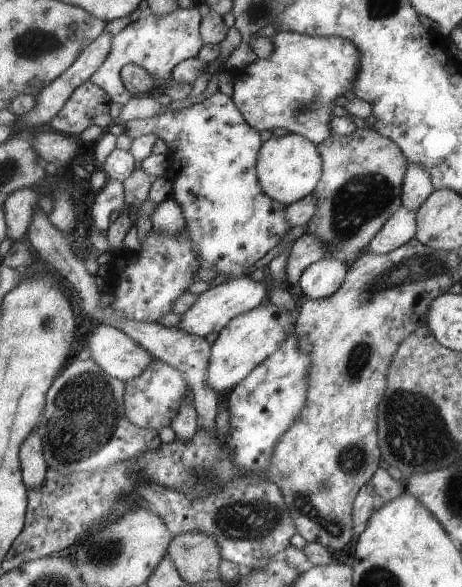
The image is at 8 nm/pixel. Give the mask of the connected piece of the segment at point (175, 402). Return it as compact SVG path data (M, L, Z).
M152 360L146 369L134 379L124 382L122 403L124 413L136 427L158 431L161 426L170 426L173 417L178 413L179 405L185 394L185 379L181 372L167 363Z

